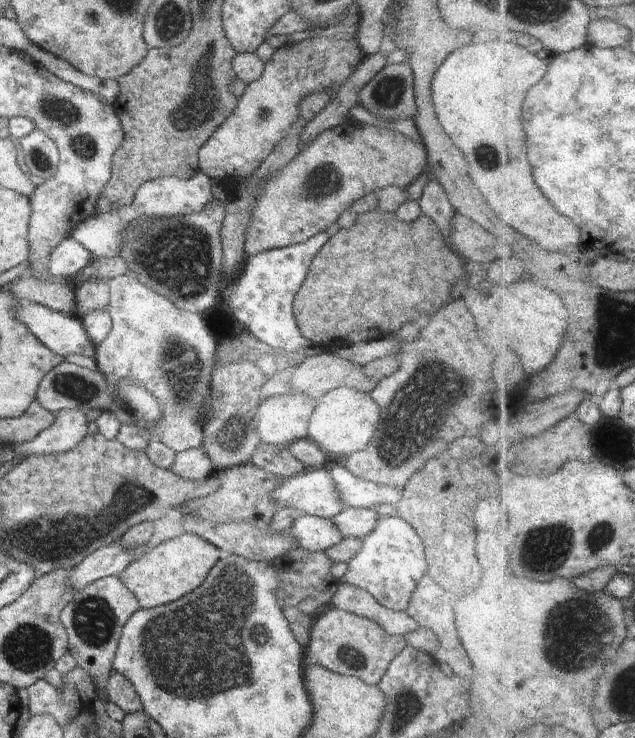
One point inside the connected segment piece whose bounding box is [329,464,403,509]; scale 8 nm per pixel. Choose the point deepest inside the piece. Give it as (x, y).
(355, 492)

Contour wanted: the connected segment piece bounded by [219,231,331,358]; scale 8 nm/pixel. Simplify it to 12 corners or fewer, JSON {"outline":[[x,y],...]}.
{"outline":[[330,236],[247,256],[220,303],[261,344],[311,357],[293,300]]}

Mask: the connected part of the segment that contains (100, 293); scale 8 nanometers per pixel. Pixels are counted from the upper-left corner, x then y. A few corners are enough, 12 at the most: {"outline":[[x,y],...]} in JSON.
{"outline":[[90,278],[75,291],[75,316],[106,311],[107,281]]}

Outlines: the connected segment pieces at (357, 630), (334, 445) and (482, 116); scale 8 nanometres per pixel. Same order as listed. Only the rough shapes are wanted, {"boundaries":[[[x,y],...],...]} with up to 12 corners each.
{"boundaries":[[[328,606],[305,650],[378,684],[404,650],[374,619]],[[338,387],[318,399],[308,438],[328,456],[363,451],[380,407]],[[514,42],[437,68],[438,120],[490,208],[578,246],[528,160],[524,102],[548,64]]]}

